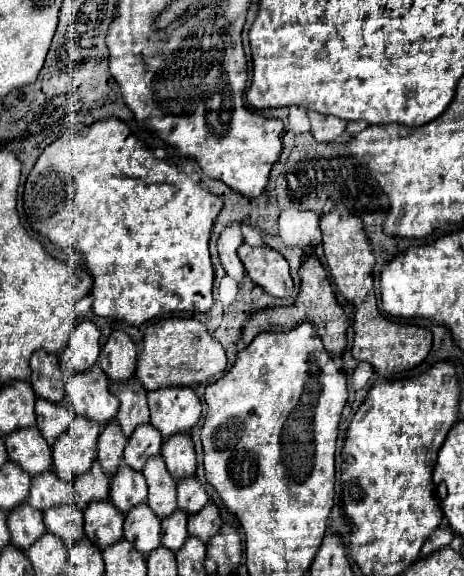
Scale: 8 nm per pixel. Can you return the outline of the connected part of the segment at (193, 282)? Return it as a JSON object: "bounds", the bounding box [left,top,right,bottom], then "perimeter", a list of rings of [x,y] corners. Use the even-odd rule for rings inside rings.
{"bounds":[24,116,224,326],"perimeter":[[[106,116],[80,132],[66,132],[54,140],[34,164],[24,186],[24,214],[30,226],[56,246],[82,252],[92,274],[94,314],[120,318],[132,326],[170,312],[208,312],[213,306],[214,270],[208,252],[212,224],[224,202],[180,172],[176,164],[160,160],[116,116]]]}

